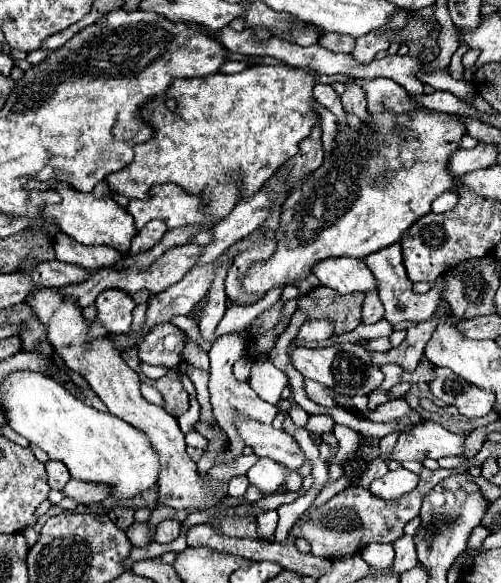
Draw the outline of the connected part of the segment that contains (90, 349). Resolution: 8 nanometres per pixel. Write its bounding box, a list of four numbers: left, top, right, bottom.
[27,289,219,509]

